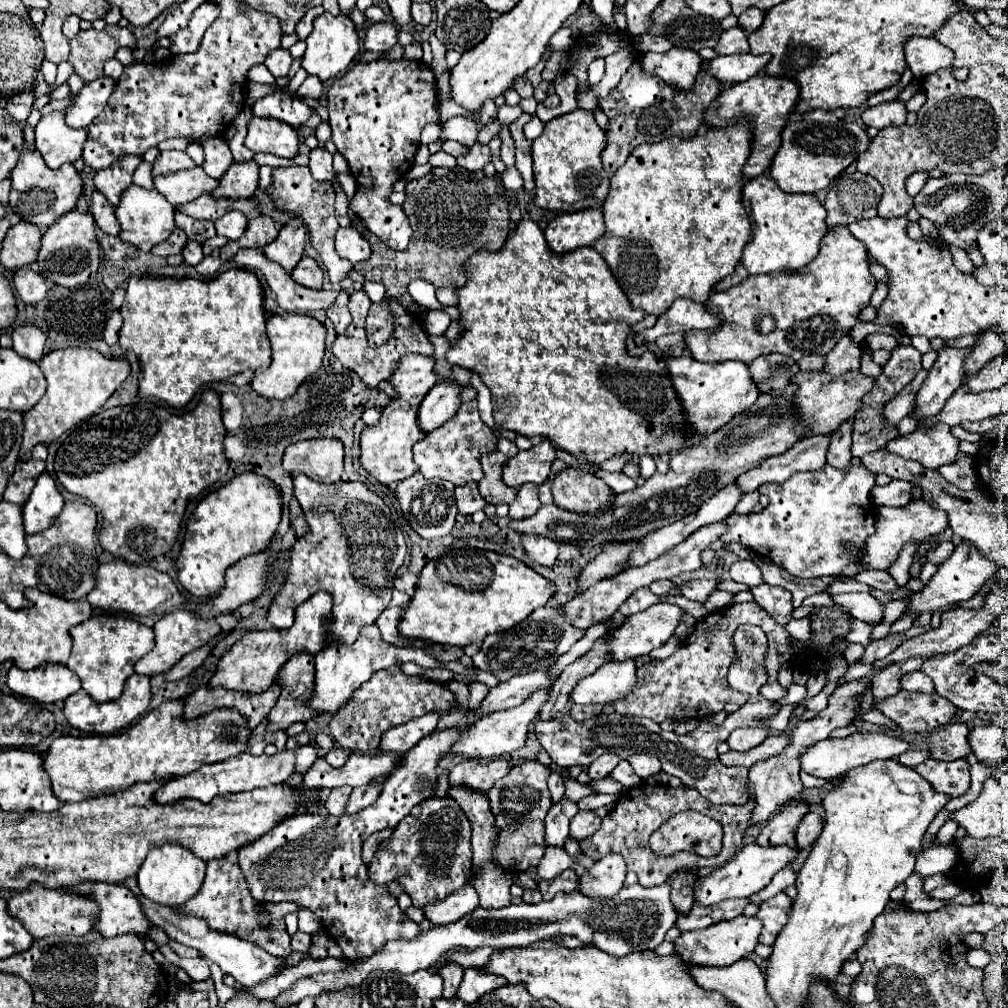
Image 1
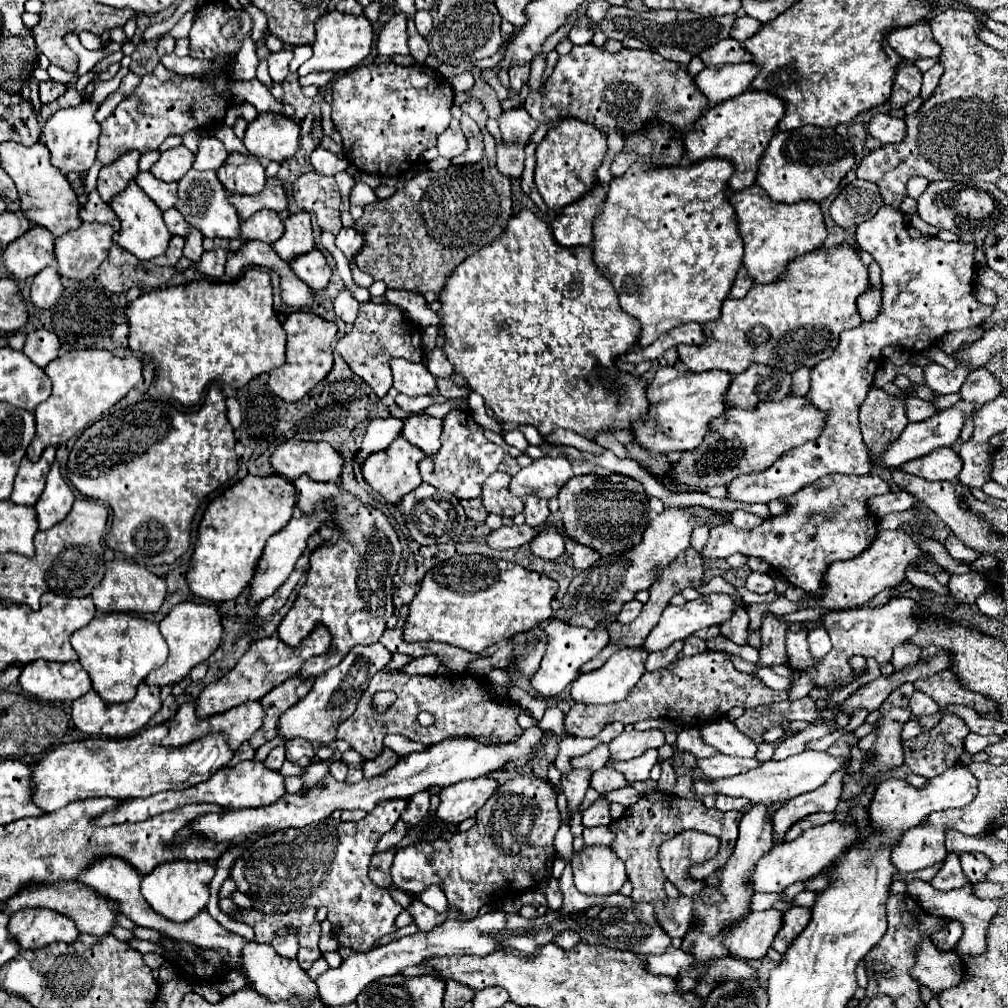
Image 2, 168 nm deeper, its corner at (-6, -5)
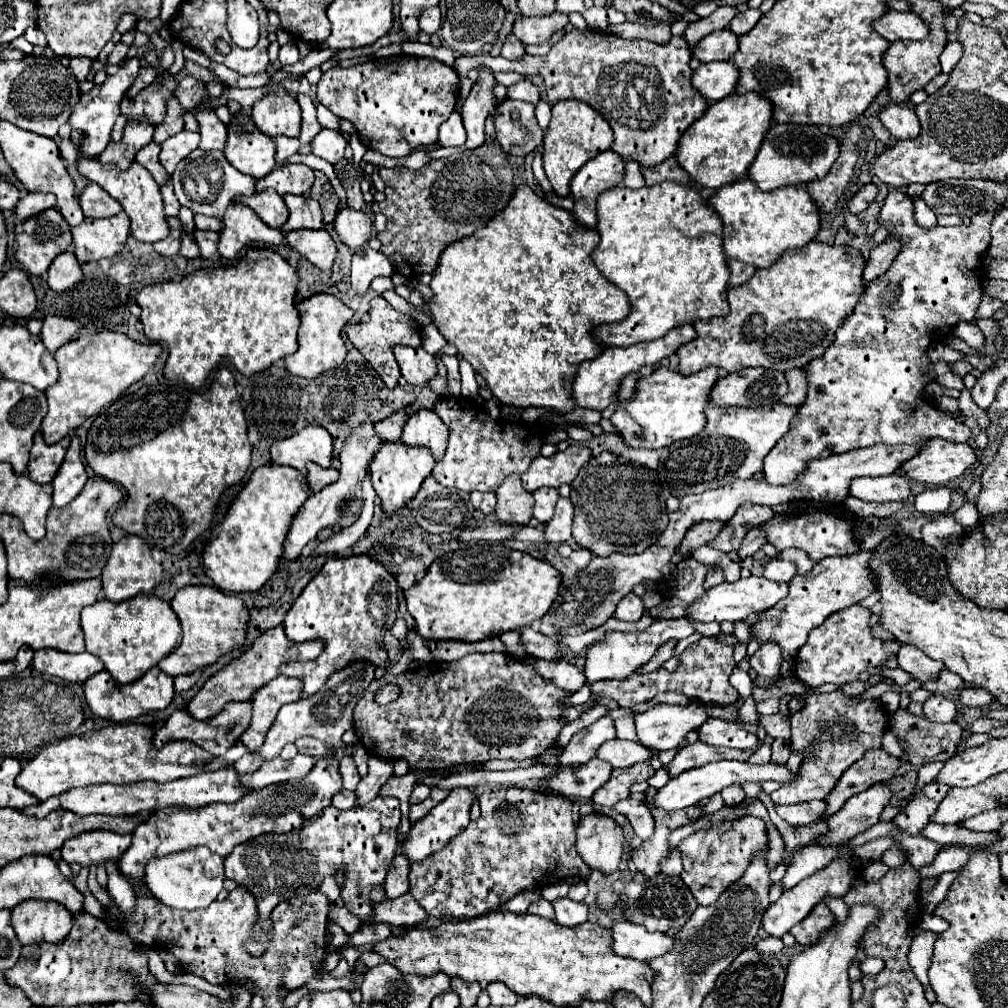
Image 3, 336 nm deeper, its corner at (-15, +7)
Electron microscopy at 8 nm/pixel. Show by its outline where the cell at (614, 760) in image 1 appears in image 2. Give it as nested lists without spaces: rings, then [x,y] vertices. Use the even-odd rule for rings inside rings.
[[[660,730],[622,732],[608,746],[610,746],[610,762],[632,760],[632,758],[640,756],[642,752],[646,752],[648,748],[664,746],[664,734]]]

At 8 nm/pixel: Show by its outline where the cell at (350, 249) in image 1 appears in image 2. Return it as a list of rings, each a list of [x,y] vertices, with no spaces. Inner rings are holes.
[[[342,228],[336,236],[336,246],[344,252],[348,260],[352,260],[364,248],[364,238],[354,228]]]

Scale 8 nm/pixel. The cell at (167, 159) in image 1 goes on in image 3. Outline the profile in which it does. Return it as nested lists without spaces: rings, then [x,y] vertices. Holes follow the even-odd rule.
[[[179,132],[171,138],[167,138],[163,144],[161,144],[161,154],[159,154],[159,160],[161,164],[165,166],[165,170],[169,174],[173,174],[173,168],[189,154],[193,152],[195,148],[199,146],[199,132]]]

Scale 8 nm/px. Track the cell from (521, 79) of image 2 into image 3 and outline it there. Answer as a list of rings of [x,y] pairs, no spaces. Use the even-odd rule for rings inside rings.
[[[509,34],[505,44],[503,44],[503,50],[501,50],[501,56],[507,58],[507,60],[515,60],[515,58],[521,58],[525,54],[523,50],[523,42],[515,38],[515,34]]]

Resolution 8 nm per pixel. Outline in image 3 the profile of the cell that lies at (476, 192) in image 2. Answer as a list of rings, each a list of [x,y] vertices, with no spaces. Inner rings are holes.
[[[487,120],[485,126],[483,146],[459,156],[431,160],[419,170],[403,166],[379,168],[379,176],[385,182],[387,200],[373,202],[371,208],[387,218],[387,228],[377,234],[383,244],[381,252],[395,264],[395,272],[409,280],[419,278],[423,272],[431,274],[447,244],[483,228],[507,206],[515,192],[513,170],[499,148],[491,120]]]

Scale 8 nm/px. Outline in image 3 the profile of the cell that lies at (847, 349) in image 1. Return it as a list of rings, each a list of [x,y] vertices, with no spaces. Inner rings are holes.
[[[889,192],[881,208],[879,226],[891,226],[891,234],[903,240],[903,252],[899,252],[883,276],[865,282],[865,292],[861,294],[859,304],[853,308],[851,316],[845,318],[843,326],[837,328],[831,348],[827,348],[823,356],[811,360],[805,366],[807,400],[799,406],[797,416],[791,420],[789,432],[765,458],[763,472],[769,484],[787,484],[787,480],[795,480],[795,476],[799,476],[799,472],[803,472],[807,466],[807,460],[843,454],[857,448],[875,444],[917,444],[929,438],[943,438],[961,444],[971,438],[971,430],[965,424],[959,424],[953,416],[941,412],[925,394],[925,386],[929,382],[927,366],[931,366],[927,348],[933,344],[935,336],[951,332],[959,320],[965,322],[975,318],[983,294],[981,256],[991,244],[989,228],[993,218],[995,210],[987,210],[975,214],[969,226],[935,226],[931,230],[923,230],[913,220],[913,200],[907,194]]]

